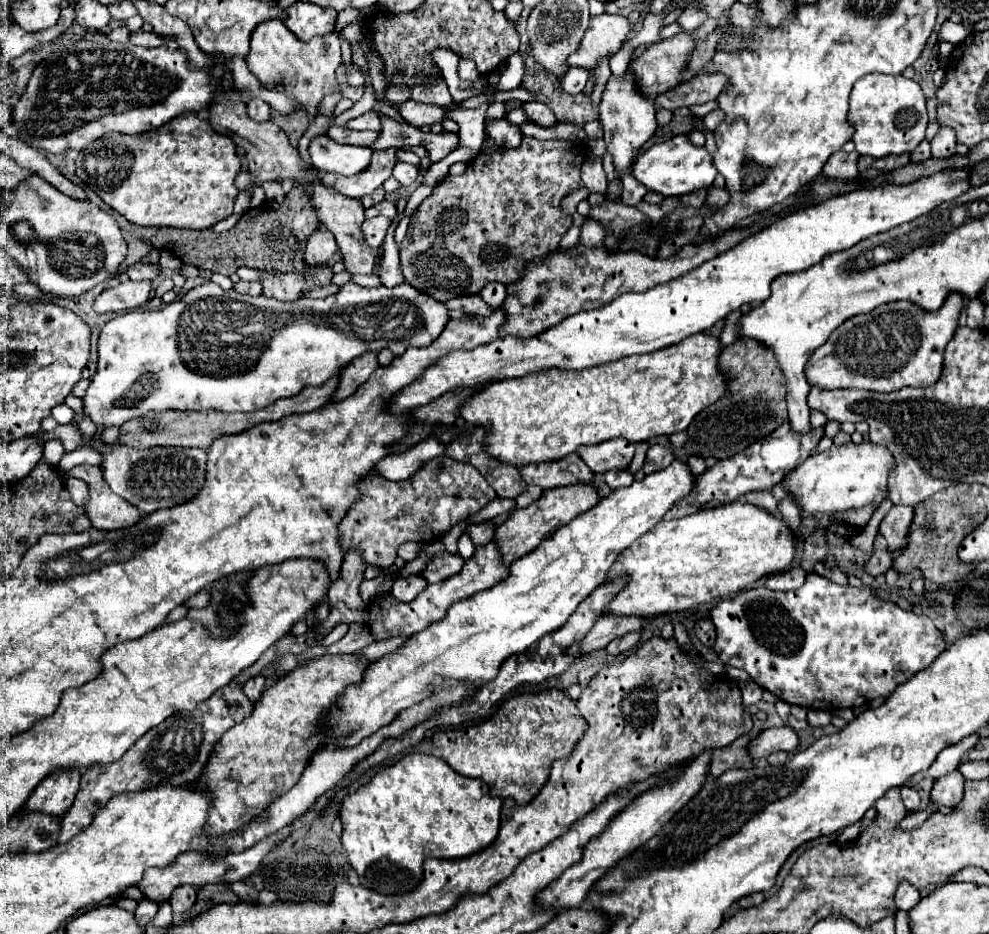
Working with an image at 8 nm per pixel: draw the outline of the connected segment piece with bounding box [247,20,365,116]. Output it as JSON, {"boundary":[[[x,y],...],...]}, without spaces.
{"boundary":[[[267,20],[267,22],[263,22],[261,26],[257,26],[255,28],[255,32],[253,32],[253,36],[251,36],[251,50],[249,50],[249,56],[247,56],[247,66],[249,66],[249,70],[259,78],[259,82],[263,84],[263,86],[267,86],[267,88],[275,88],[275,90],[283,90],[291,100],[297,100],[299,104],[301,104],[301,108],[307,112],[307,114],[315,114],[315,110],[319,108],[319,104],[321,104],[321,100],[325,98],[325,96],[329,96],[329,94],[335,94],[335,92],[339,92],[339,94],[345,95],[347,98],[352,99],[354,102],[357,102],[361,99],[364,94],[365,87],[353,87],[347,85],[339,84],[339,80],[337,80],[337,76],[335,76],[335,70],[339,68],[339,64],[341,64],[341,48],[339,48],[339,38],[335,36],[335,34],[327,34],[327,36],[315,36],[315,38],[311,38],[309,42],[301,42],[299,38],[295,38],[289,30],[287,30],[287,26],[281,22],[281,20]]]}

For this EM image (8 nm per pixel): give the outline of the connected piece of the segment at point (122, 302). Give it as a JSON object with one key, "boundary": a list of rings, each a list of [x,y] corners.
{"boundary":[[[121,280],[117,286],[105,288],[93,304],[93,310],[99,314],[105,312],[121,312],[129,308],[139,308],[149,300],[151,282],[133,282],[133,280]]]}

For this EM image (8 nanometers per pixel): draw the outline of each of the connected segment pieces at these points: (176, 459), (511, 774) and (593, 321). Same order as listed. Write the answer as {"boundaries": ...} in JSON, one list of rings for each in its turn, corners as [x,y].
{"boundaries":[[[[91,438],[85,442],[85,446],[95,448],[103,456],[103,478],[109,484],[109,488],[125,498],[129,504],[137,506],[143,514],[153,514],[161,508],[173,508],[183,502],[189,502],[199,494],[205,482],[205,464],[207,464],[207,452],[199,448],[131,448],[113,444],[107,446],[101,442],[101,438]]],[[[553,688],[539,694],[511,696],[485,724],[437,732],[433,744],[441,748],[443,760],[455,772],[487,782],[489,792],[497,798],[513,798],[517,804],[527,804],[547,782],[551,762],[565,758],[585,730],[587,722],[575,702],[563,690]]],[[[959,168],[943,170],[905,186],[863,188],[803,208],[753,234],[739,246],[701,264],[689,274],[641,294],[621,294],[607,306],[565,318],[559,322],[559,326],[545,330],[541,336],[523,340],[519,336],[507,334],[473,350],[453,350],[451,354],[439,358],[435,366],[429,366],[415,382],[411,382],[411,386],[399,390],[399,394],[387,402],[387,410],[391,414],[403,414],[425,406],[427,402],[433,402],[433,398],[439,398],[441,394],[455,388],[523,378],[549,368],[583,370],[625,356],[649,354],[673,346],[691,334],[709,330],[729,312],[739,310],[743,304],[767,300],[769,284],[777,276],[807,270],[823,256],[847,250],[873,234],[881,234],[903,222],[911,222],[931,212],[941,202],[961,196],[969,188],[969,176],[963,168]]]]}

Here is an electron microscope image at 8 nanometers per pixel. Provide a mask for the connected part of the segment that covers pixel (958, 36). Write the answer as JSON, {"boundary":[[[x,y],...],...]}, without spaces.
{"boundary":[[[945,22],[939,30],[939,40],[947,40],[951,44],[959,44],[963,42],[963,38],[967,38],[969,30],[963,24],[953,24],[953,22]]]}

